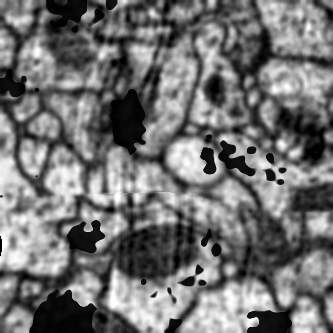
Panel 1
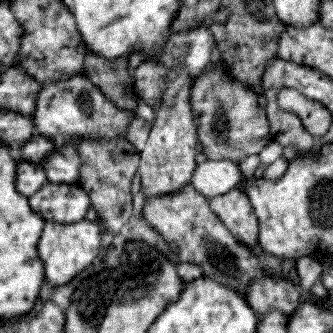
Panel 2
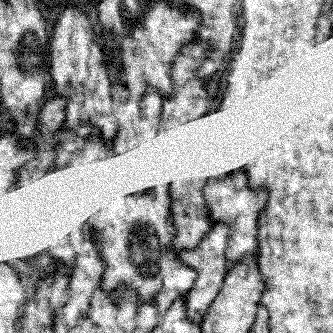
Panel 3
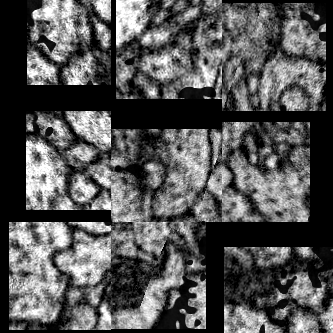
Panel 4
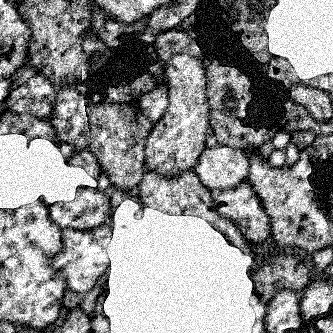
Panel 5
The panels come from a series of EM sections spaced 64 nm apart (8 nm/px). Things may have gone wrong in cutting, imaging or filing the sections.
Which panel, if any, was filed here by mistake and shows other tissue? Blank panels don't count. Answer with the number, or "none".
3

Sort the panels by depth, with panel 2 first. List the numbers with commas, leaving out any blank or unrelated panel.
2, 5, 4, 1

